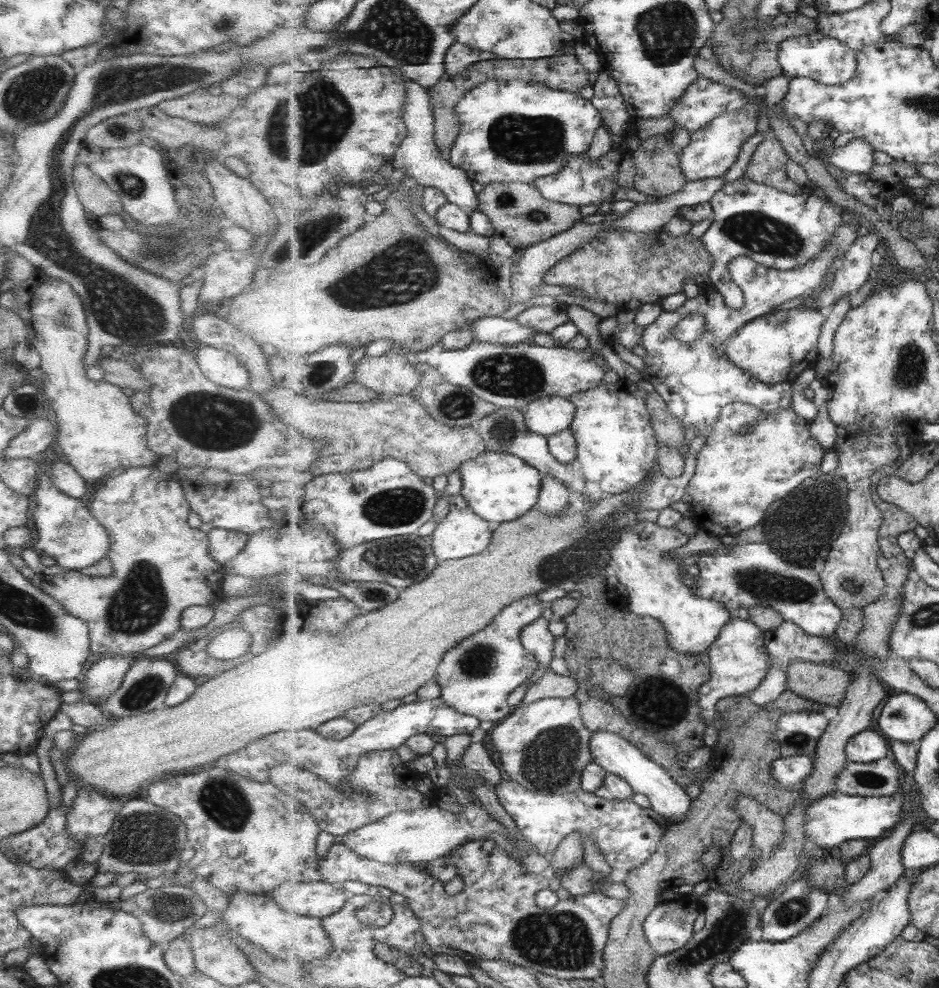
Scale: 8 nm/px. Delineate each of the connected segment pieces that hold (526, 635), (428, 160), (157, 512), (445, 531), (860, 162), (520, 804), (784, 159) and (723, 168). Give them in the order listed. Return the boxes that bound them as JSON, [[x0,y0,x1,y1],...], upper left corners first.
[[521,617,557,686],[391,78,478,213],[39,465,224,657],[431,494,495,561],[818,139,876,174],[495,778,671,872],[745,136,808,195],[680,109,759,181]]

